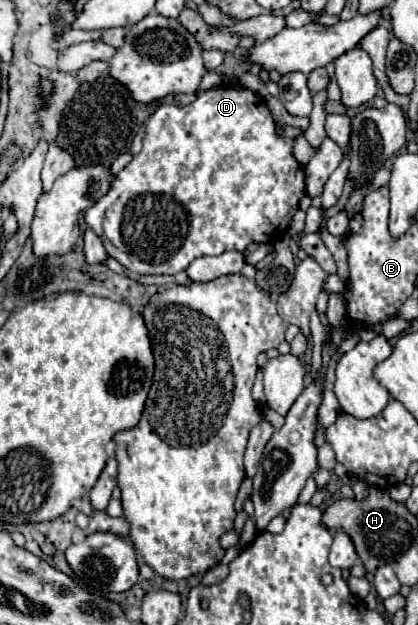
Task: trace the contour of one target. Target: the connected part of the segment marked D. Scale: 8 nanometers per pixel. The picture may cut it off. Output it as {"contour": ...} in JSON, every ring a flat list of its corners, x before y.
{"contour":[[222,84,222,86,216,86,212,90,198,94,198,98,190,106,184,106,184,108,176,108,172,104,162,104,146,122,146,136,144,136,142,150,132,158,132,162,120,174,116,174,110,192,106,196,102,196,92,208,88,208,84,212,84,218,92,230,96,228,100,240,104,242,106,252,112,258,116,258,124,268,128,268,130,272,138,272,138,274,158,276,158,274,178,274,178,272,186,270,192,260,196,260,200,256,218,256,228,250,244,252,246,246,252,242,274,244,288,230,288,224,290,224,292,216,296,214,298,204,304,196,306,196,306,170,294,158,294,140,278,134,276,122,268,110,264,98,244,86,232,86,232,84,224,86]]}

